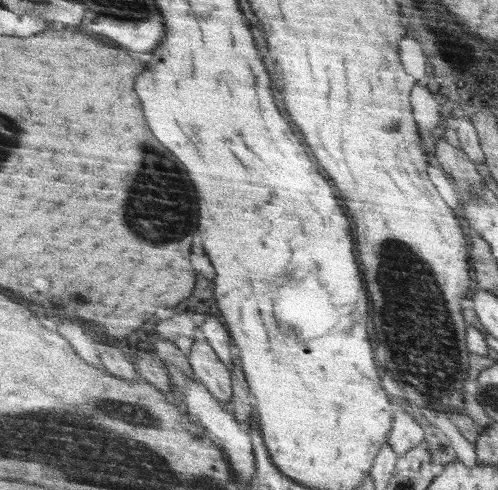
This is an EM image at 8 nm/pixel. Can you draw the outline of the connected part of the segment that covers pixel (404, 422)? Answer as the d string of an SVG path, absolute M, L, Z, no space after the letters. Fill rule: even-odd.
M398 410L392 435L388 440L388 445L392 447L392 451L398 457L412 451L414 447L424 441L427 428L423 420L420 420L420 422L422 422L422 426L418 424L418 420L408 416L404 410Z

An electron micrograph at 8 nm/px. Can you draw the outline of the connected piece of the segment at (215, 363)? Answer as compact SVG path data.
M205 337L197 339L189 356L195 373L206 383L210 392L224 405L233 404L233 372L220 358L211 342Z

